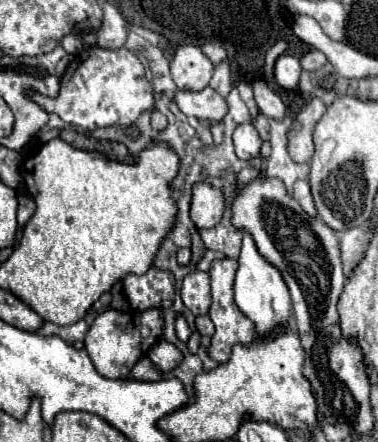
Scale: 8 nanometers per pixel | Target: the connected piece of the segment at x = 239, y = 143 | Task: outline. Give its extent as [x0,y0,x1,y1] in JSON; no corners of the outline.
[233,122,261,160]

